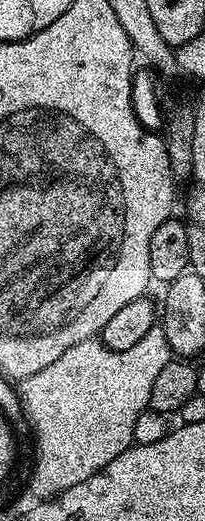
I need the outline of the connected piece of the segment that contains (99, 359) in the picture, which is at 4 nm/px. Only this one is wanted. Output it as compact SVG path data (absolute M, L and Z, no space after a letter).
M157 326L152 328L140 341L134 346L130 346L130 350L110 350L98 338L91 340L83 340L74 346L70 346L70 350L66 350L62 354L62 358L57 358L55 362L50 362L50 366L46 366L46 370L38 370L38 374L30 374L25 380L19 381L18 393L20 396L21 406L24 408L31 431L36 431L36 469L32 472L32 481L29 482L28 488L36 495L37 501L51 500L61 496L64 492L72 491L74 486L88 483L88 479L98 474L98 470L102 470L110 462L119 460L122 453L129 451L133 447L136 436L136 423L140 420L144 408L150 405L150 390L154 387L154 378L158 378L158 373L162 370L162 366L166 366L166 362L173 359L170 346L166 342L166 334L163 327Z

